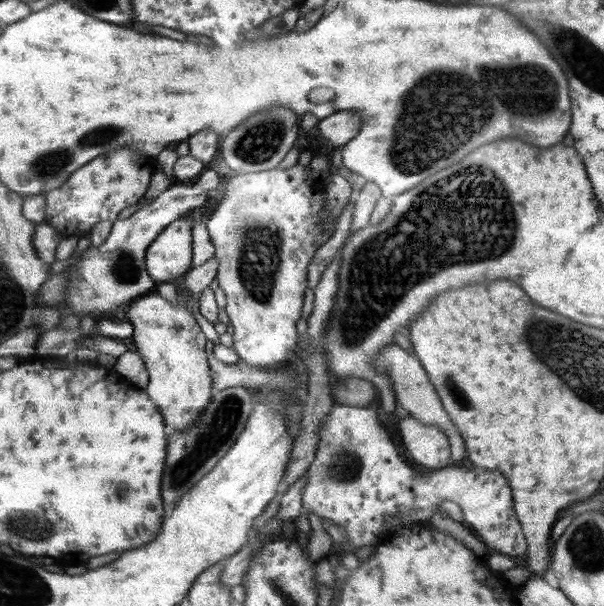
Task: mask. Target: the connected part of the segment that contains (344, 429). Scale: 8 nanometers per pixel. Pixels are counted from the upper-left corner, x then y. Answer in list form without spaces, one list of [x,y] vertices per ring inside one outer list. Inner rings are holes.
[[[335,402],[328,417],[321,421],[317,452],[306,472],[307,483],[303,486],[302,494],[303,513],[316,513],[326,524],[340,525],[348,537],[348,541],[344,543],[346,548],[358,551],[370,545],[376,546],[397,527],[428,523],[426,515],[432,517],[444,501],[454,501],[462,508],[464,524],[488,545],[490,552],[511,557],[527,553],[527,541],[514,511],[511,487],[499,470],[484,470],[477,466],[466,469],[460,465],[434,471],[432,475],[420,475],[398,455],[388,428],[378,421],[376,411],[367,407]]]

